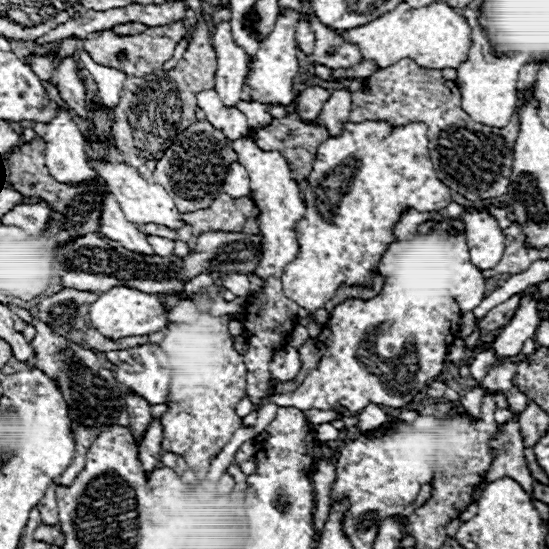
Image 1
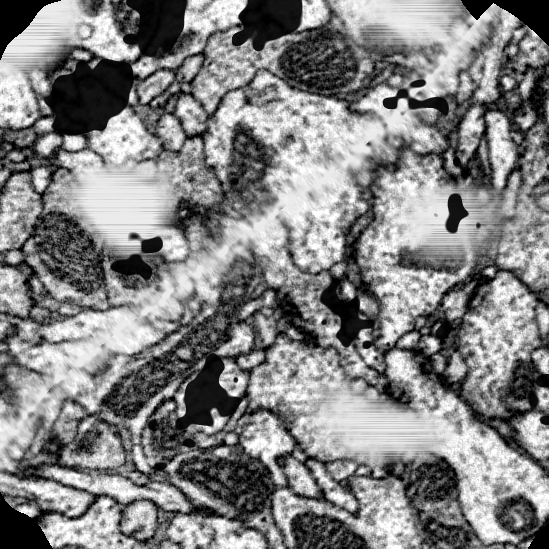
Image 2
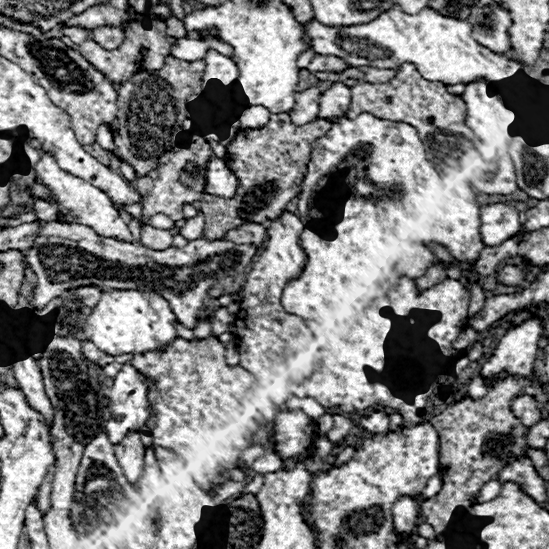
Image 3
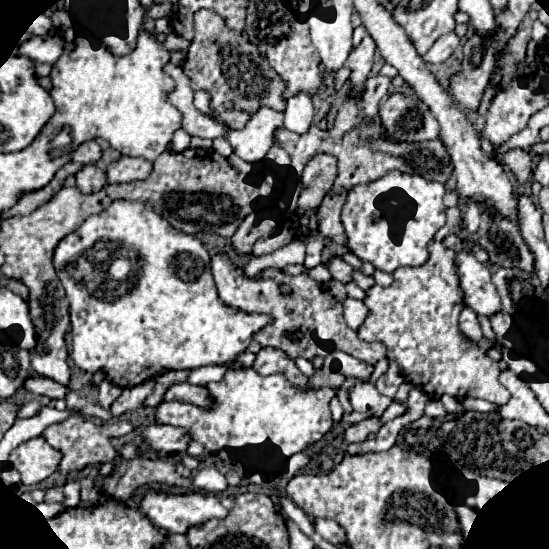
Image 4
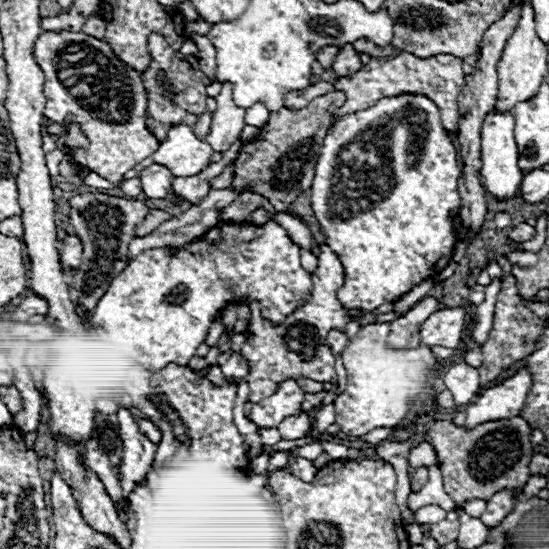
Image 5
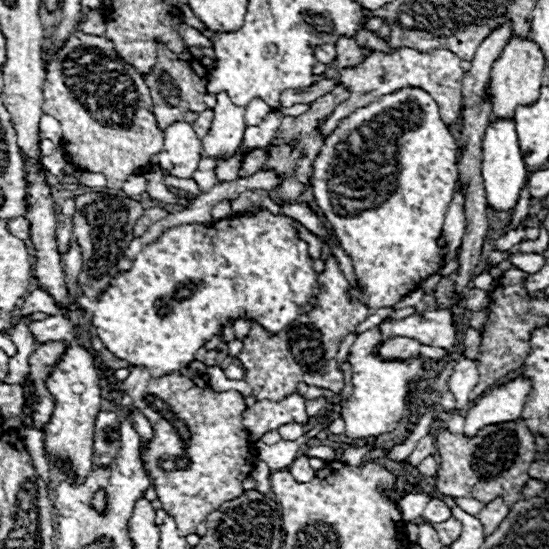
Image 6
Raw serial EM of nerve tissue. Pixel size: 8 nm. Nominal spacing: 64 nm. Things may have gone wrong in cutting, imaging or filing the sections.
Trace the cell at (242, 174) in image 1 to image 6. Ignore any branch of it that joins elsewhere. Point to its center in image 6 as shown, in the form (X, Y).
(183, 147)

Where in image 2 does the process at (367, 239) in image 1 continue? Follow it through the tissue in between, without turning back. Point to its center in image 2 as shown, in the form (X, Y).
(277, 151)

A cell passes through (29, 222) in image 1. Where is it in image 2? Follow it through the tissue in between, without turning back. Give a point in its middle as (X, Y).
(128, 394)

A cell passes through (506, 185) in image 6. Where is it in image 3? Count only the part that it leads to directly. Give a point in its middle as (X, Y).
(489, 119)

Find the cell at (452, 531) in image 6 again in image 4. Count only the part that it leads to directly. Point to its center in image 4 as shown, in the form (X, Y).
(252, 542)

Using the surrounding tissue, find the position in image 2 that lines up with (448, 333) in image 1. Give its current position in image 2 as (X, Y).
(447, 185)

